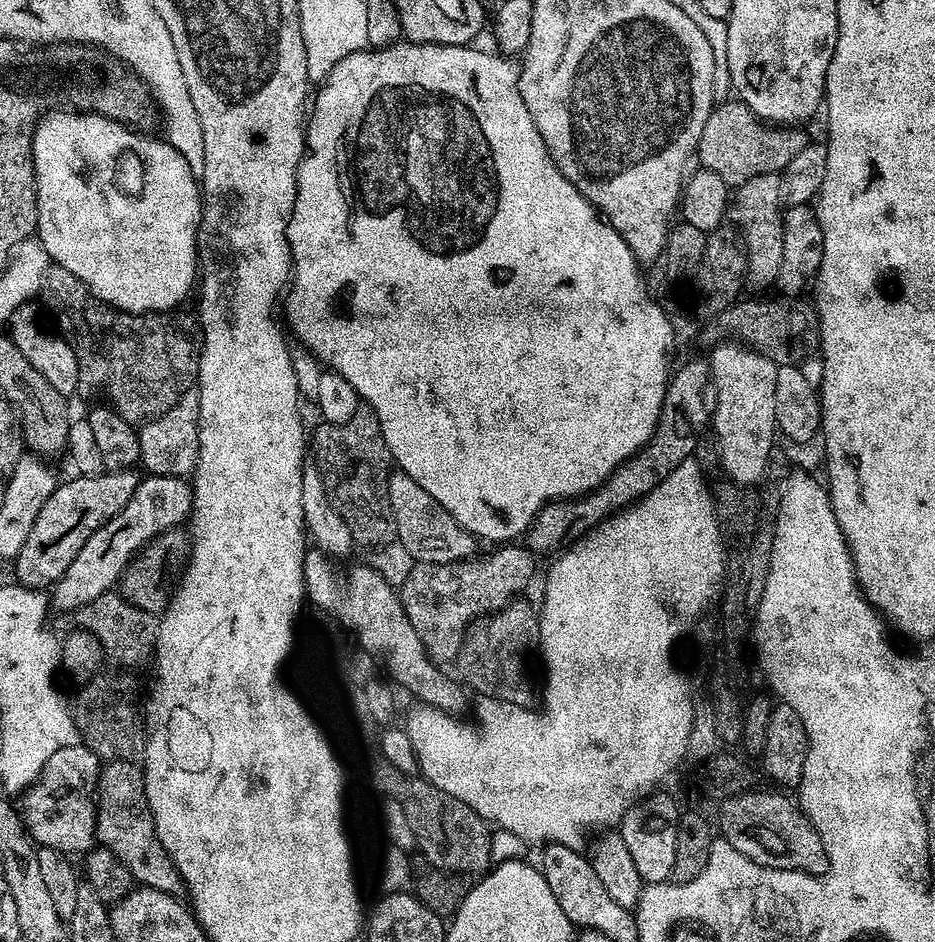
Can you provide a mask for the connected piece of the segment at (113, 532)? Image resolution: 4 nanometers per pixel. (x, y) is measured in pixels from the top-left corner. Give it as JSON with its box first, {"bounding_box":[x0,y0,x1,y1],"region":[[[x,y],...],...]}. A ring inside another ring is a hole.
{"bounding_box":[51,475,192,612],"region":[[[145,475],[134,490],[130,502],[126,502],[126,506],[122,506],[114,518],[90,534],[86,546],[74,554],[74,562],[70,562],[64,577],[55,581],[51,589],[51,607],[60,612],[72,612],[75,608],[87,609],[103,592],[111,592],[119,585],[120,577],[149,540],[162,535],[169,528],[183,525],[183,520],[185,523],[191,514],[192,490],[187,479]]]}

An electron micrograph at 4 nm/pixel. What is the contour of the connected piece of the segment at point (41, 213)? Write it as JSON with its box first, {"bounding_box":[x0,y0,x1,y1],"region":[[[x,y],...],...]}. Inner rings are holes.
{"bounding_box":[32,110,202,312],"region":[[[53,110],[41,116],[36,133],[32,135],[32,165],[36,175],[36,226],[43,251],[59,267],[70,270],[74,278],[78,278],[90,288],[96,300],[121,312],[127,312],[130,308],[168,312],[175,304],[180,304],[187,298],[192,283],[195,280],[197,283],[198,280],[198,233],[202,219],[202,188],[198,183],[197,173],[190,170],[186,158],[182,158],[182,154],[178,154],[174,146],[170,146],[163,139],[152,139],[156,138],[149,138],[108,116],[75,110]]]}

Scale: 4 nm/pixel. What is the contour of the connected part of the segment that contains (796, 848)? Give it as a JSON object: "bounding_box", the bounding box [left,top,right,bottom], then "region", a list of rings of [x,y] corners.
{"bounding_box":[720,790,830,876],"region":[[[753,790],[723,801],[721,808],[724,809],[720,812],[723,839],[729,840],[734,850],[742,850],[746,858],[767,868],[805,872],[811,876],[825,875],[830,868],[830,856],[826,848],[824,852],[824,840],[816,833],[813,821],[786,797],[760,791]]]}

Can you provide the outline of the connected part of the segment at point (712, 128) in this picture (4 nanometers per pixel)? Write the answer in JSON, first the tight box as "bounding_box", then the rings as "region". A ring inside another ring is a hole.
{"bounding_box":[695,98,810,186],"region":[[[728,98],[713,107],[710,118],[706,118],[706,126],[702,126],[702,138],[696,144],[695,159],[700,159],[701,169],[718,174],[729,186],[739,186],[750,178],[758,178],[762,174],[780,172],[810,142],[810,136],[799,132],[796,126],[773,126],[765,122],[749,110],[748,105],[736,98]]]}

